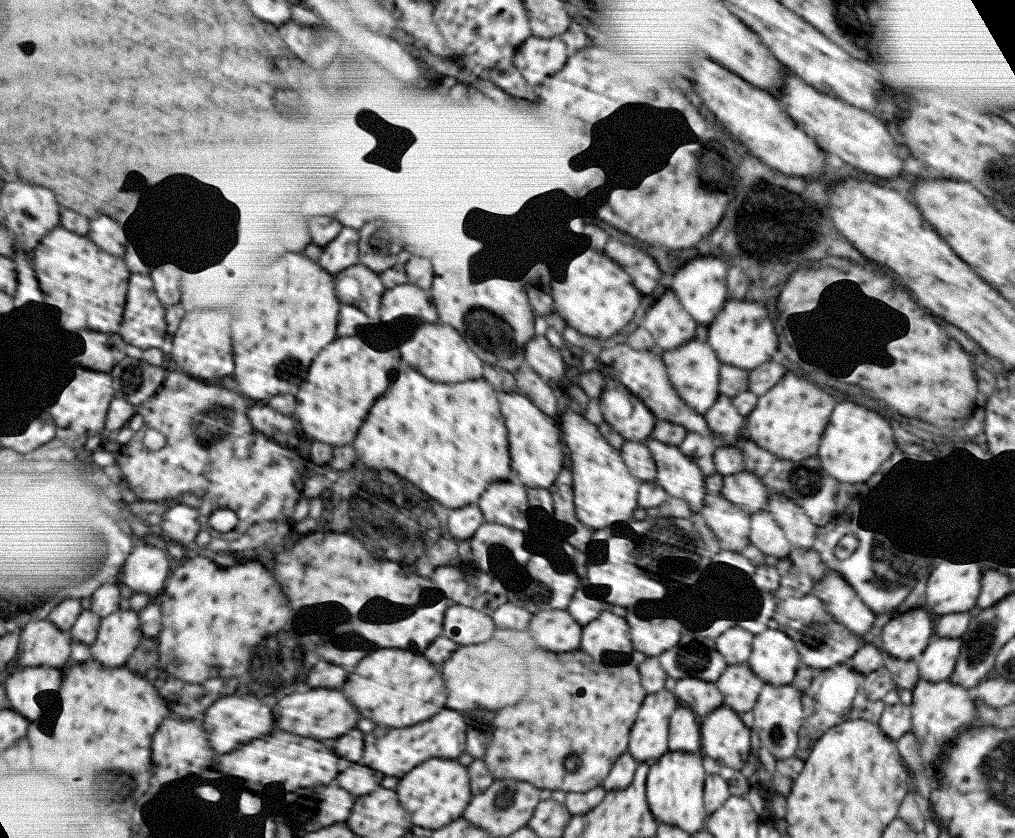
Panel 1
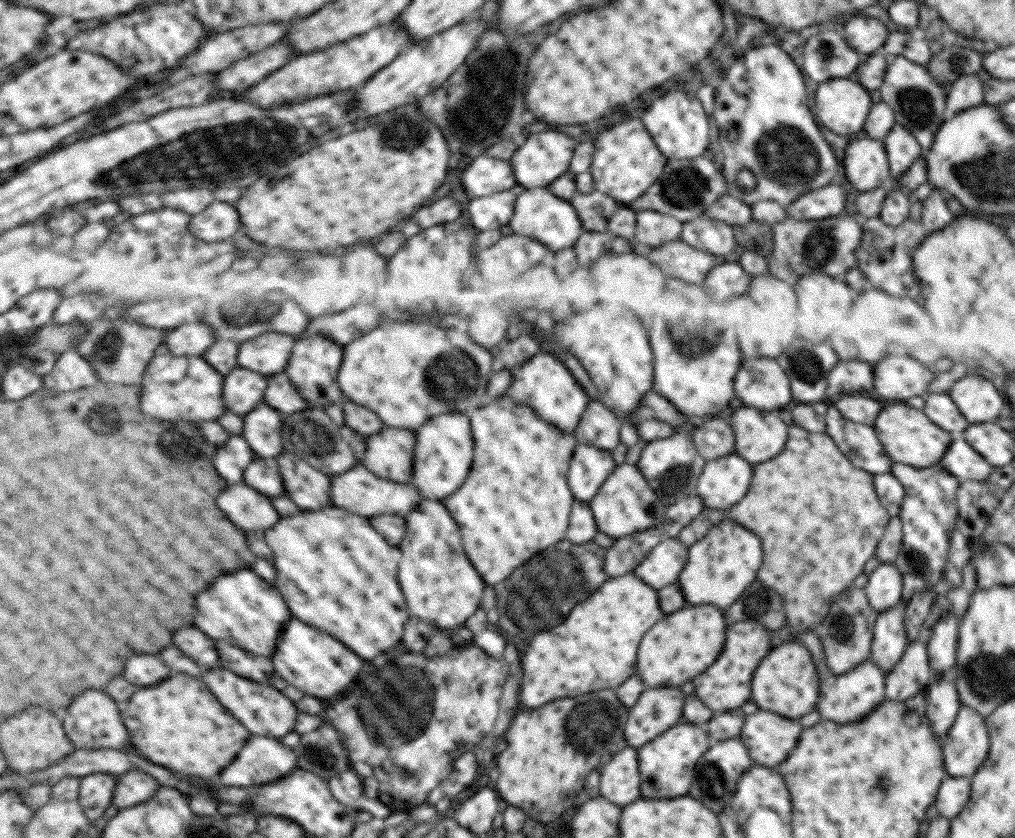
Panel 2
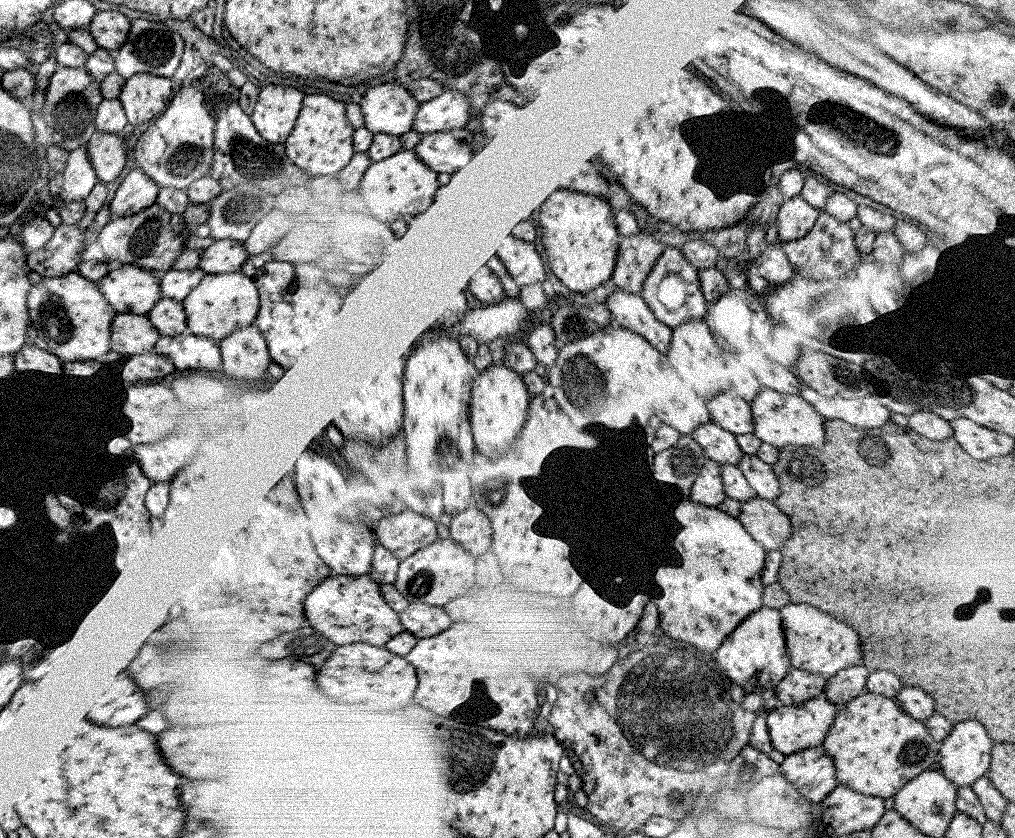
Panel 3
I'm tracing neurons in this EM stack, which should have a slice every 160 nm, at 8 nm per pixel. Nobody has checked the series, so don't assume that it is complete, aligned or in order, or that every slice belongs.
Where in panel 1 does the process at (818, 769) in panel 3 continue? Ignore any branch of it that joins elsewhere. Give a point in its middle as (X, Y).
(103, 355)

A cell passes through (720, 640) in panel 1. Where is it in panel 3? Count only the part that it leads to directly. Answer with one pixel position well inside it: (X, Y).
(169, 316)

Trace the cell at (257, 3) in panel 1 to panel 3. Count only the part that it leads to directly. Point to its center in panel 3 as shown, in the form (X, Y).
(927, 426)

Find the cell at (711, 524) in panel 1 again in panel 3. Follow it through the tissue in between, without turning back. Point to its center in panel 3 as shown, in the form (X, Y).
(270, 230)

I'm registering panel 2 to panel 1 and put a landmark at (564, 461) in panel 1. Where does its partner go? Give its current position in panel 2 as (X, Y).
(570, 370)

